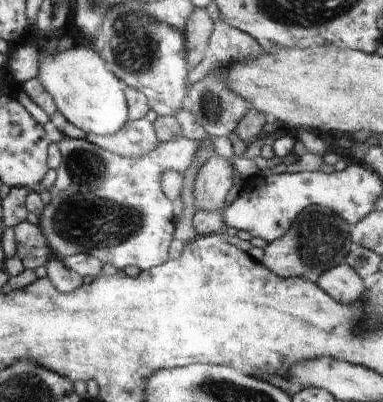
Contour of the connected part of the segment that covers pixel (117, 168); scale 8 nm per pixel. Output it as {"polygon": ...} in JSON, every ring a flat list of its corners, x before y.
{"polygon":[[178,136,169,142,162,142,156,150,140,157,124,158,106,151,86,139,62,138,56,146,60,149,62,162,58,166,57,178,50,186,51,199,38,215,38,226,52,255,64,259,74,254,88,254,102,263,110,263,117,269,136,266,140,271,153,269,168,261,168,246,174,234,174,214,172,202,164,196,160,188,160,176,166,170,185,172,192,164,198,148,212,146,212,137,193,140]]}

